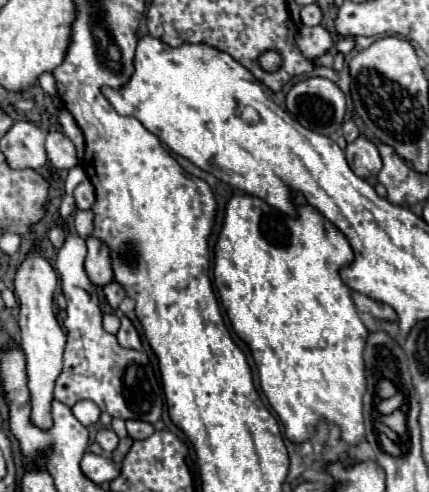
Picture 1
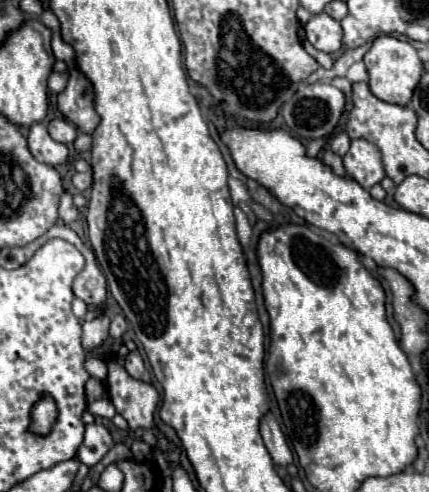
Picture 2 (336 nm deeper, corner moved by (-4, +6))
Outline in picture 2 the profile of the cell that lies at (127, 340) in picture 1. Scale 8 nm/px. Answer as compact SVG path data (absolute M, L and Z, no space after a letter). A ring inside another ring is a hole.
M136 349L136 351L130 351L130 353L126 355L126 359L124 359L124 369L126 369L132 377L136 377L136 379L142 377L142 373L144 373L144 361L142 361L138 349Z

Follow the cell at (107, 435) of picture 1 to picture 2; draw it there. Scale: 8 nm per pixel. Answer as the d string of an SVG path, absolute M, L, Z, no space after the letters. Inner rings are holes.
M100 423L86 425L84 441L78 449L78 459L82 463L86 463L88 467L92 467L106 455L106 451L110 447L112 447L112 435L104 425L100 425Z

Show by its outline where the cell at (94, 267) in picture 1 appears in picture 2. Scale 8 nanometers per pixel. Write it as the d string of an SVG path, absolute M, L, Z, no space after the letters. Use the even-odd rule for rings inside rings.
M100 313L90 323L84 323L82 325L84 349L94 349L94 347L102 345L102 341L108 337L108 327L110 327L110 315L108 313Z

